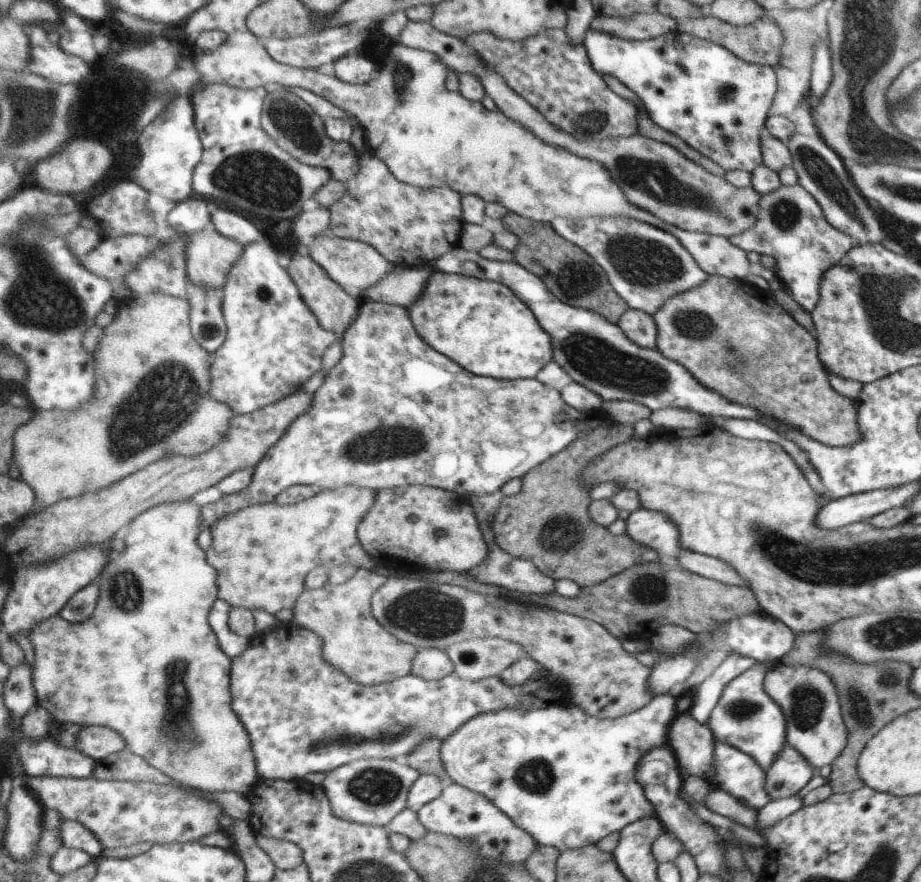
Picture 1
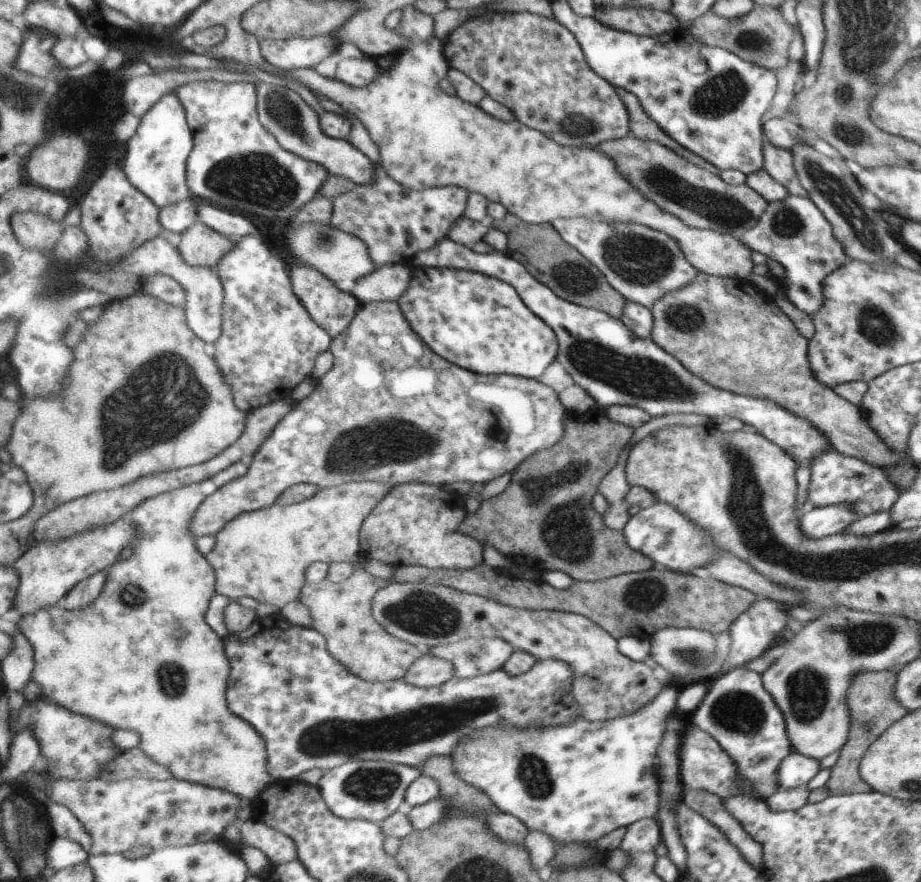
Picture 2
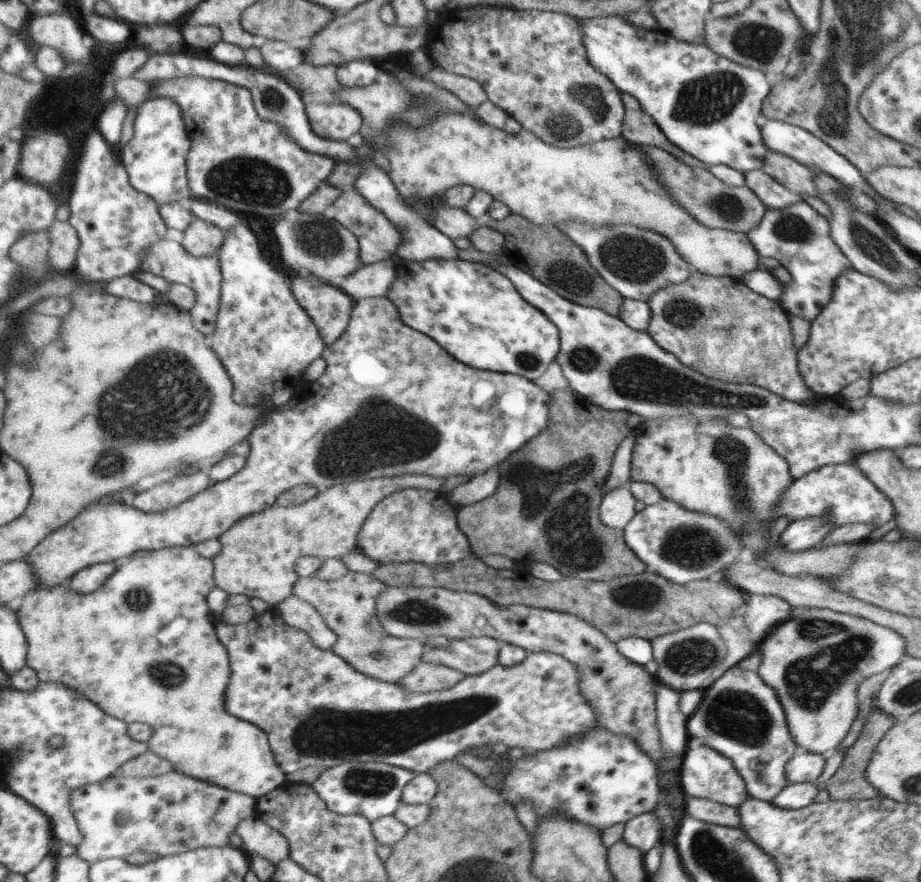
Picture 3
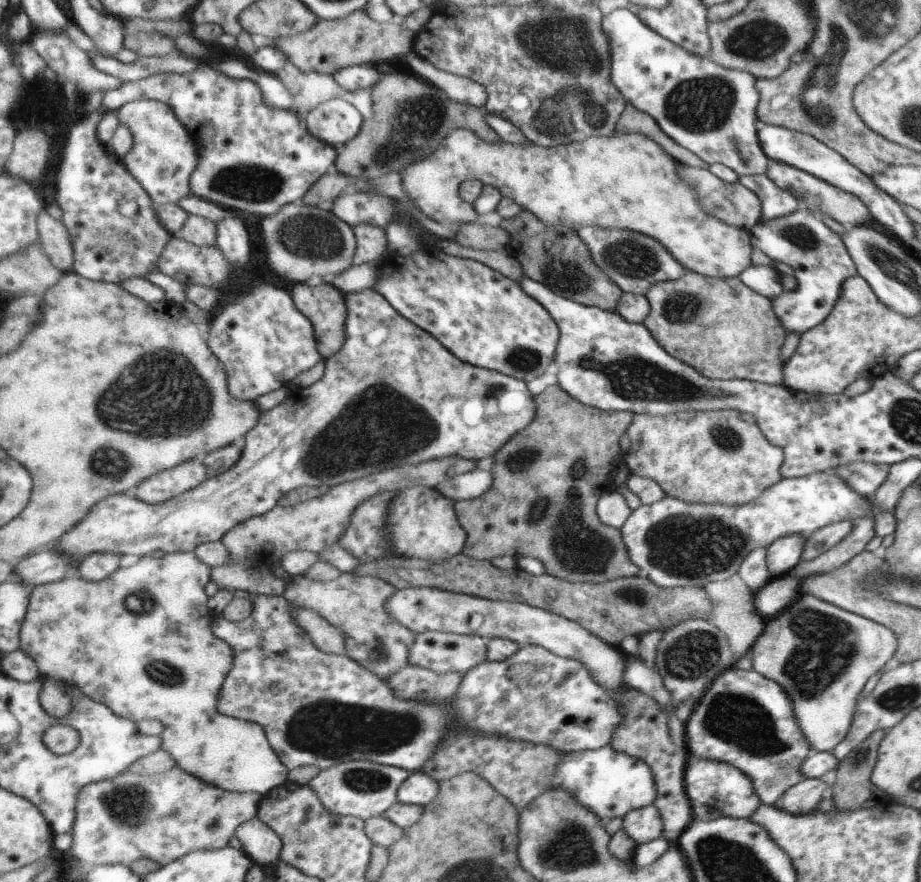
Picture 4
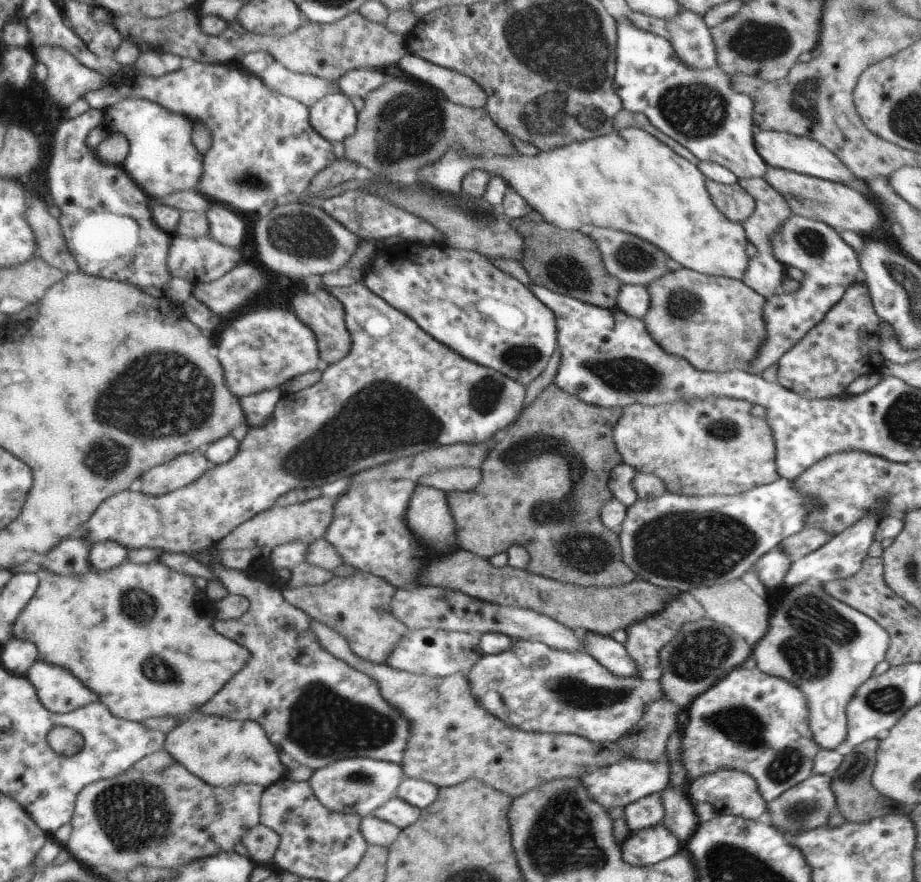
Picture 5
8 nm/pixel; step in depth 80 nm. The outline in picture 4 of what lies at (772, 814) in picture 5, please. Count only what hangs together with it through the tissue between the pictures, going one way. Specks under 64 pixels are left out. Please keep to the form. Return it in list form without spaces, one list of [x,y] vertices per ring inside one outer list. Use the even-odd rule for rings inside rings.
[[[801,779],[793,787],[783,791],[781,798],[772,806],[791,816],[804,815],[815,811],[823,798],[827,785],[819,779]]]

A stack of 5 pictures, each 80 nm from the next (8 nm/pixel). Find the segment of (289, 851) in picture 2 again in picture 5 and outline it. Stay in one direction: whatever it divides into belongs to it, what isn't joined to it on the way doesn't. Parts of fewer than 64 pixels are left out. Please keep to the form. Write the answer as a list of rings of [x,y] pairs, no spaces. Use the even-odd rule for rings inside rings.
[[[259,824],[257,827],[248,829],[241,842],[246,846],[253,862],[261,865],[274,861],[275,854],[281,847],[282,838],[275,830]]]

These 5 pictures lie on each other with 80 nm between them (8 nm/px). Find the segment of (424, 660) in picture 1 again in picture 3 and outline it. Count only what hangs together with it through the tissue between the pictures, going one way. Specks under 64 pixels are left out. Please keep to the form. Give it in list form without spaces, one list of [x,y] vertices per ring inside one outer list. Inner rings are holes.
[[[421,662],[400,684],[414,693],[441,692],[455,687],[465,677],[466,674],[457,669]]]

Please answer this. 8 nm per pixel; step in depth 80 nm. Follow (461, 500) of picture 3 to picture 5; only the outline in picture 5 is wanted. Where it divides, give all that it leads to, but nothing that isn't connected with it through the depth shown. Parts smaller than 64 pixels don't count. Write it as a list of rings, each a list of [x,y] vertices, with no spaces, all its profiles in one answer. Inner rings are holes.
[[[457,468],[429,474],[421,478],[419,484],[437,488],[445,493],[471,492],[479,486],[481,480],[483,480],[482,468]]]

